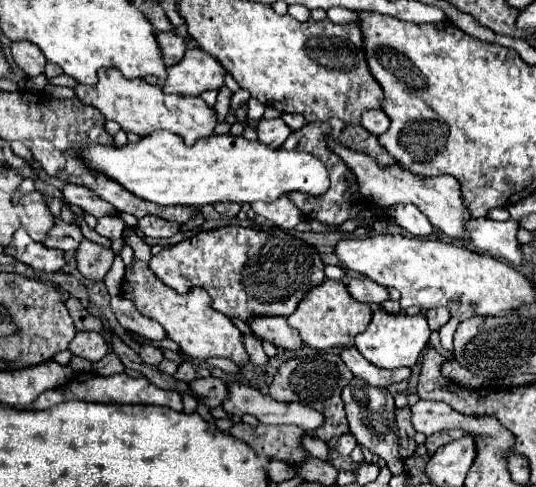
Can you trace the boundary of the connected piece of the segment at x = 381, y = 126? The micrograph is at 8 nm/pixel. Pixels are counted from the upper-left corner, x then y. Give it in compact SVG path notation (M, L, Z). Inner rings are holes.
M378 109L378 111L364 111L362 113L362 127L366 127L372 135L382 135L388 131L390 127L390 119L388 115Z

